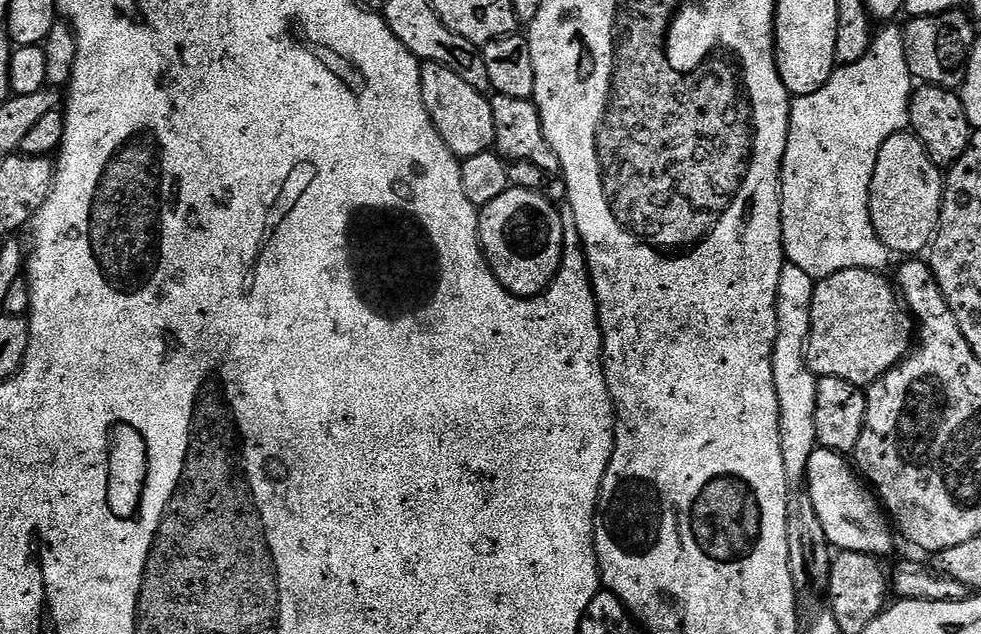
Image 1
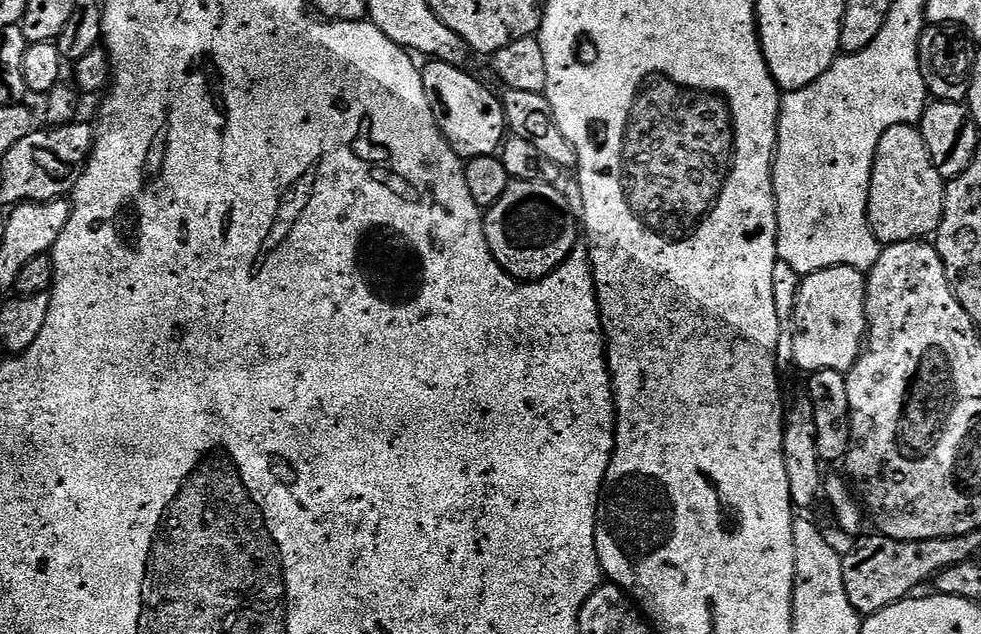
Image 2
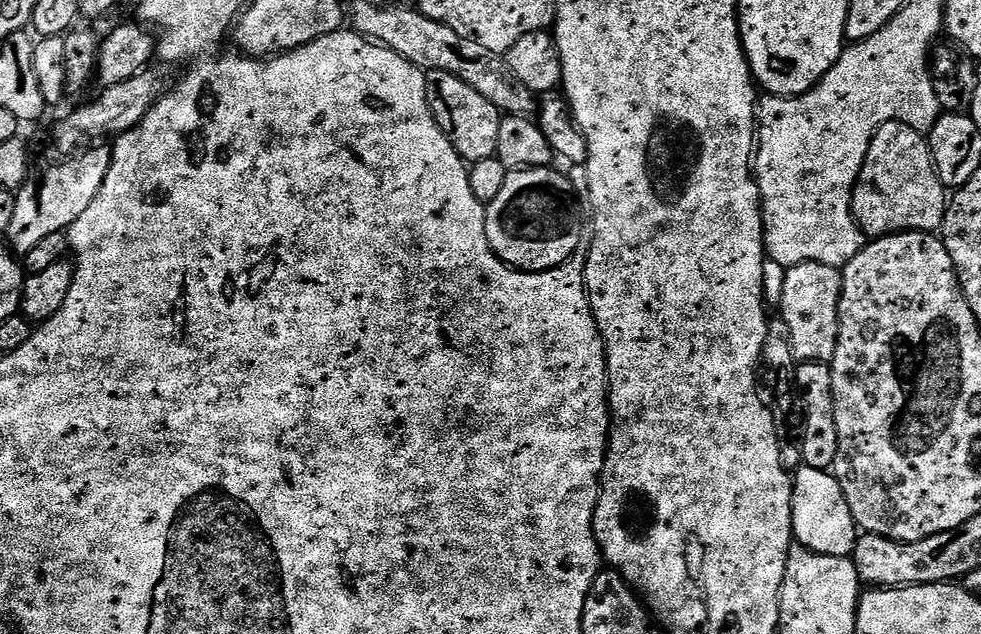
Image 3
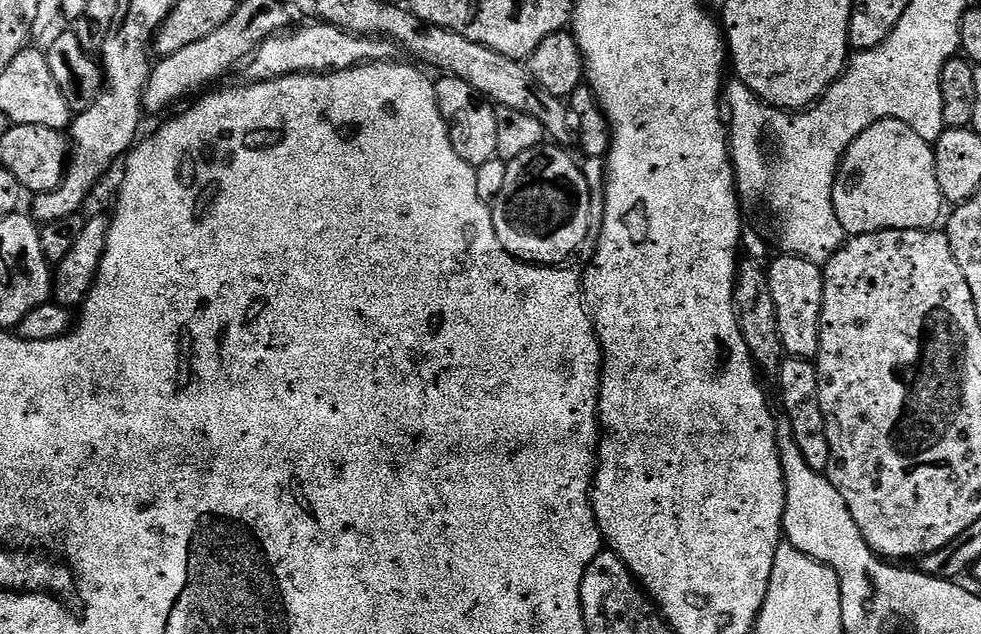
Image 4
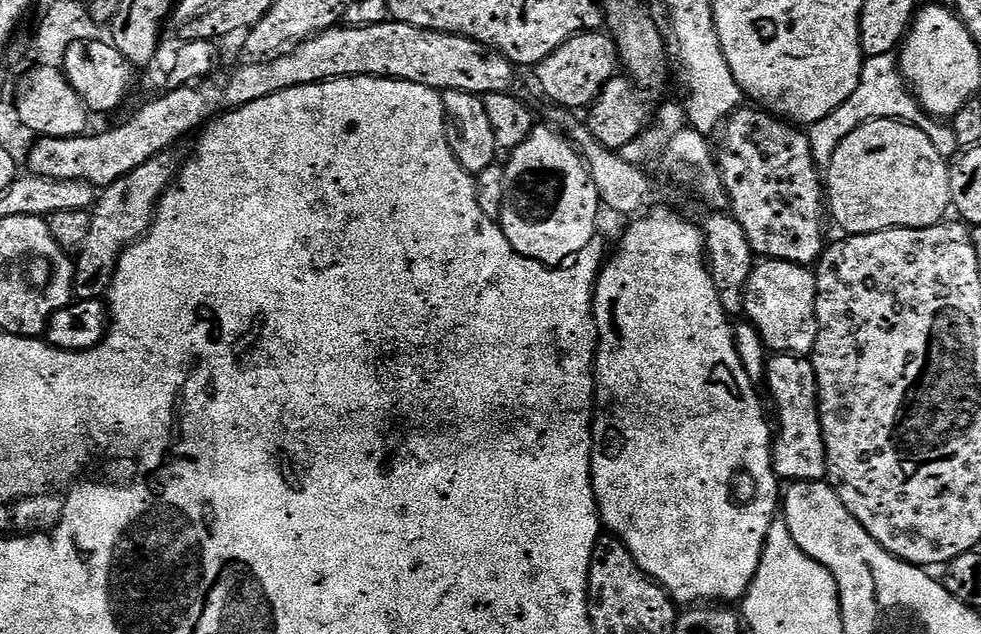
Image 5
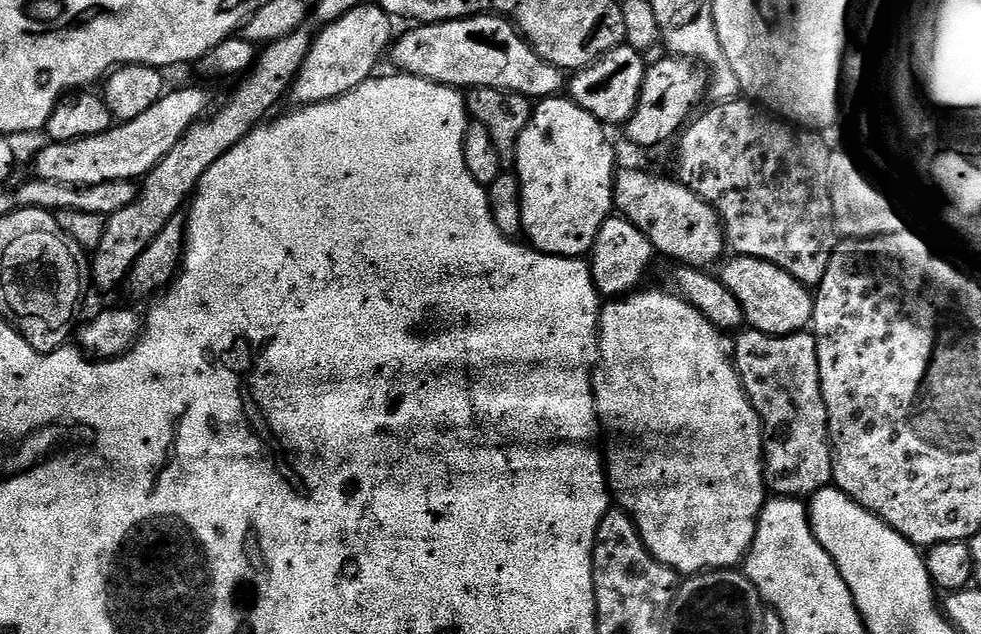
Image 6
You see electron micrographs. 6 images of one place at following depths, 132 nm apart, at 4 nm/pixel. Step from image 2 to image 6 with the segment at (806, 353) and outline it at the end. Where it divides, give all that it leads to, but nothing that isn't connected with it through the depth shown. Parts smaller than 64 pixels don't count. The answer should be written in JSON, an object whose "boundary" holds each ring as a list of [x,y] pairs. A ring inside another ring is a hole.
{"boundary":[[[733,255],[731,259],[725,259],[719,265],[718,279],[738,302],[744,315],[744,324],[767,336],[794,336],[803,333],[803,328],[805,331],[812,319],[813,293],[809,289],[807,292],[804,289],[807,287],[795,276],[765,260],[738,255]]]}

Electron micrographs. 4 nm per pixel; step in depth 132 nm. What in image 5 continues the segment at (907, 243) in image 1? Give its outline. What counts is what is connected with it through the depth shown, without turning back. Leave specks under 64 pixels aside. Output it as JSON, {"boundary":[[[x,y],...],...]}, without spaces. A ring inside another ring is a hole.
{"boundary":[[[902,120],[866,122],[858,126],[854,134],[842,138],[842,146],[834,150],[834,158],[826,165],[826,204],[831,219],[833,216],[841,233],[849,236],[881,232],[887,228],[925,228],[939,224],[952,208],[948,165],[949,161],[934,150],[934,142],[926,138],[921,128]]]}

